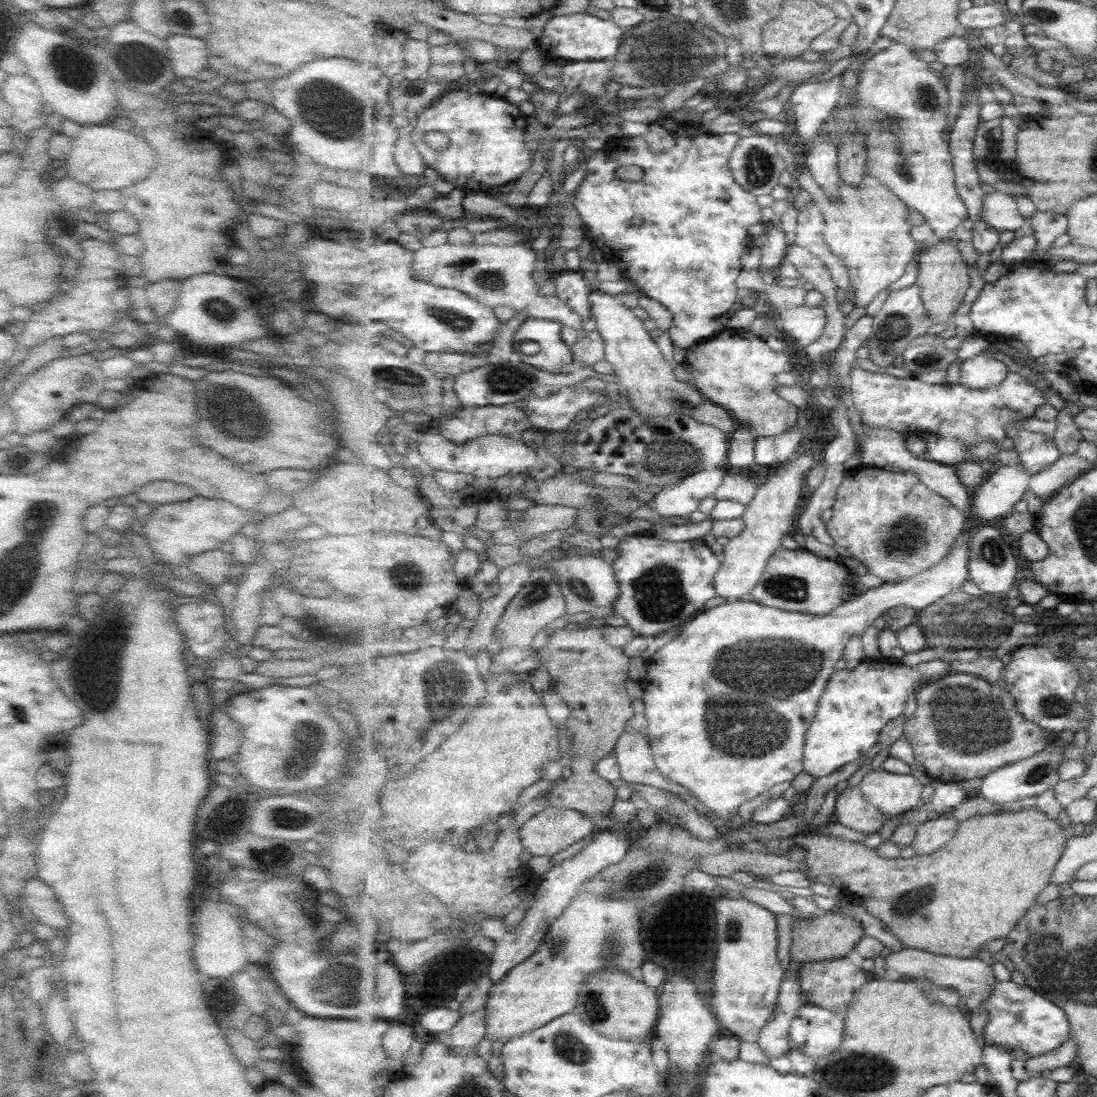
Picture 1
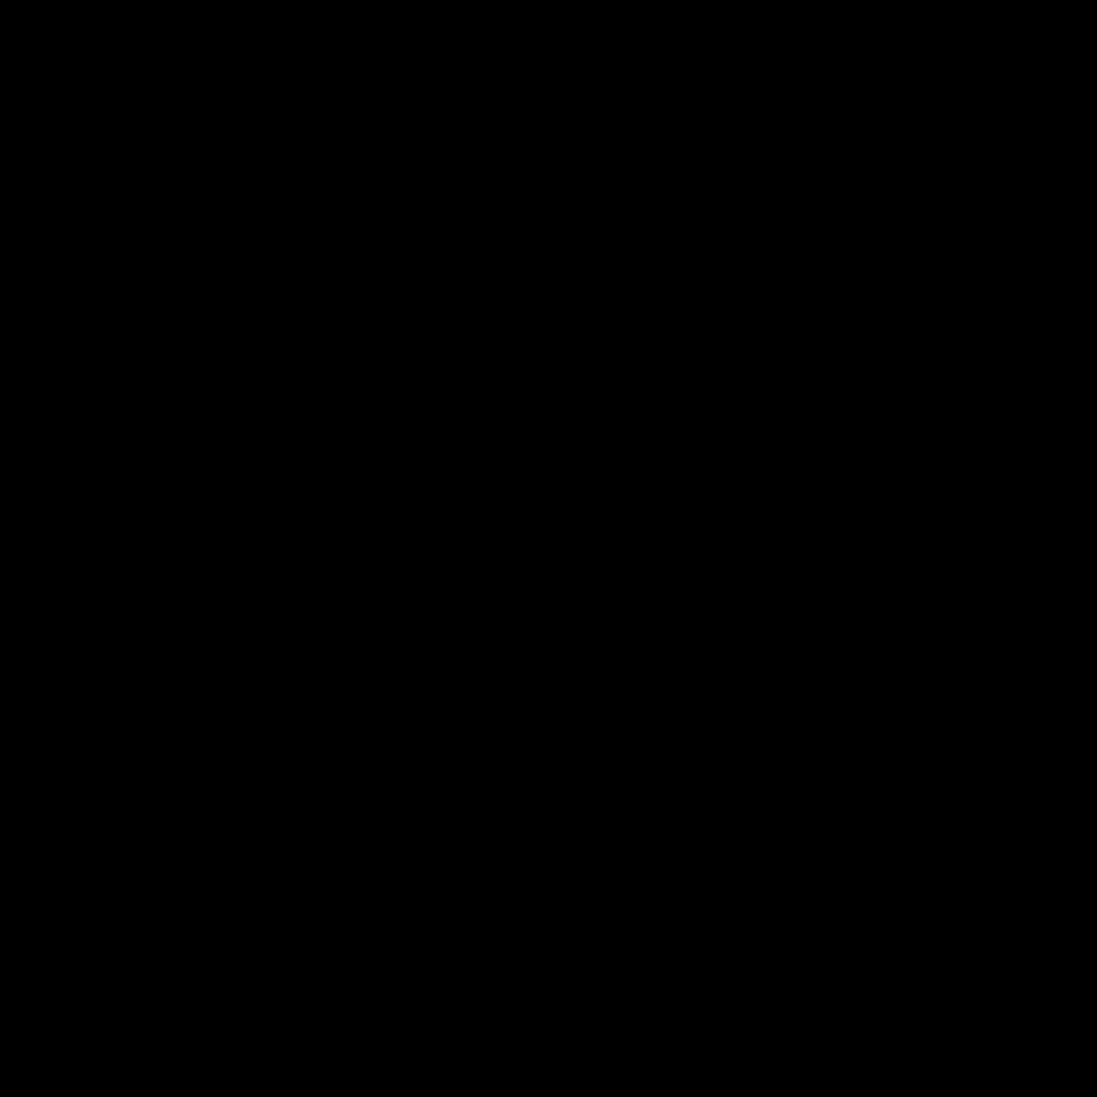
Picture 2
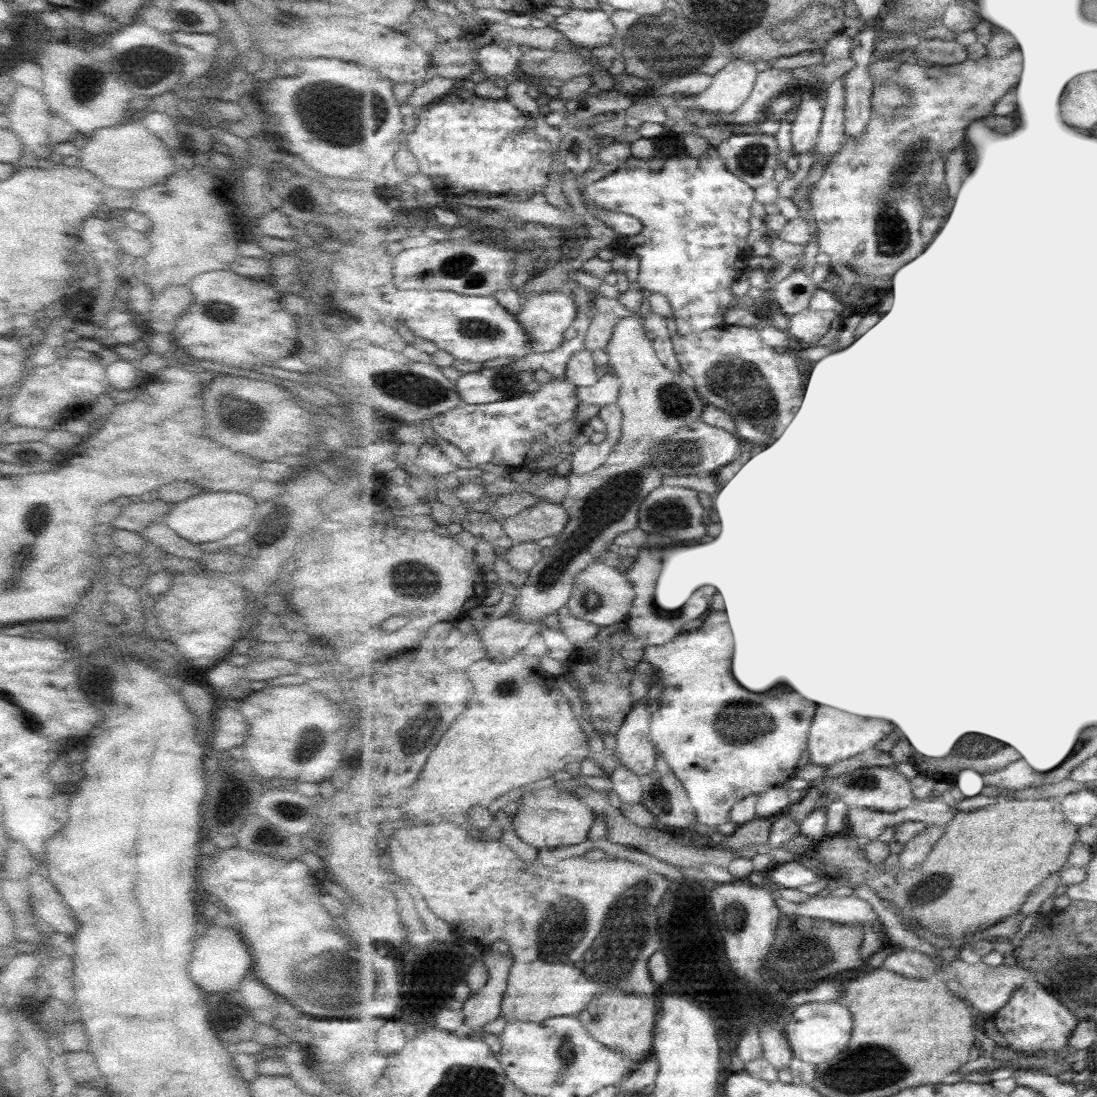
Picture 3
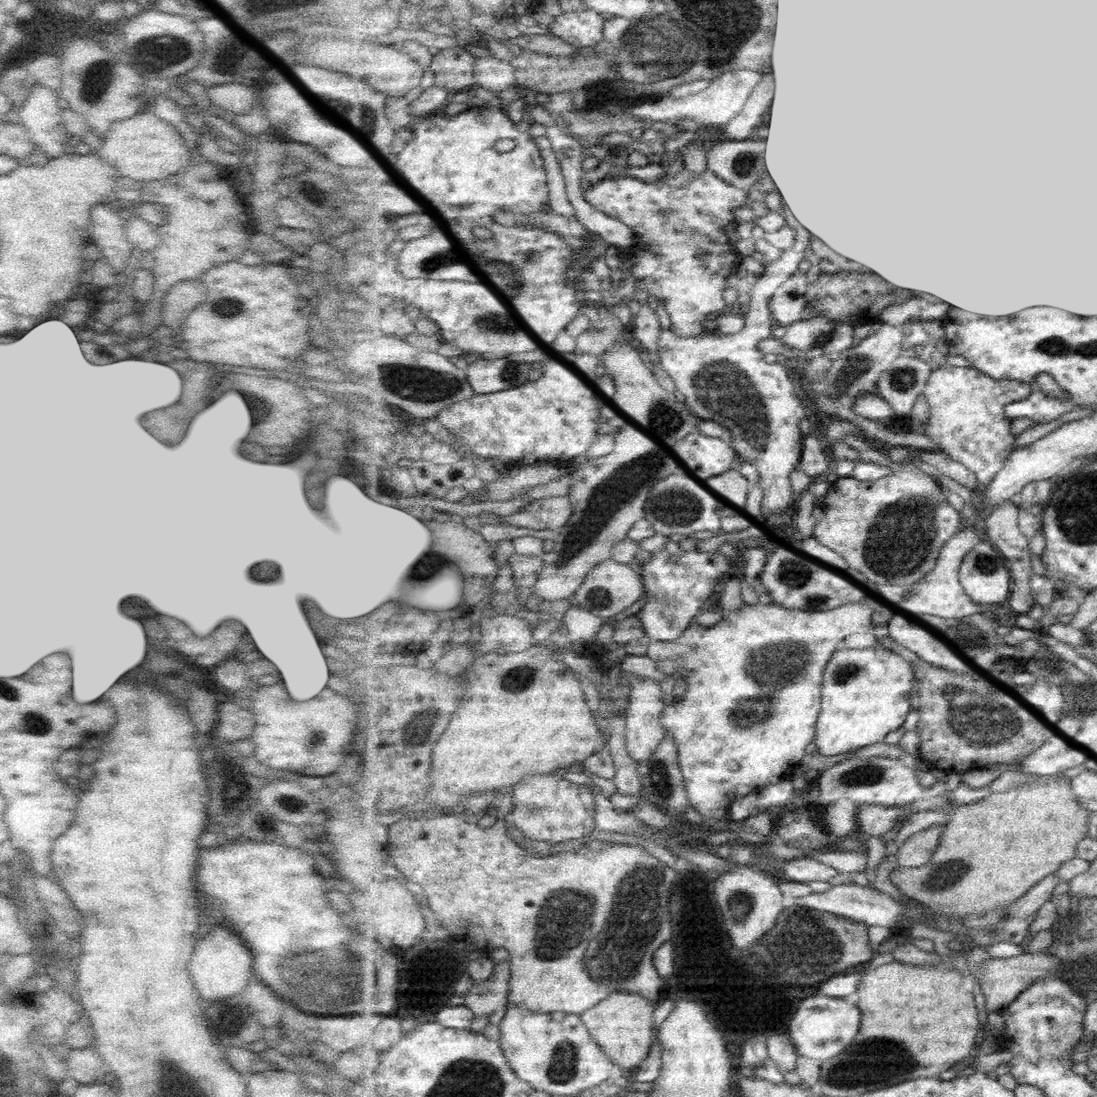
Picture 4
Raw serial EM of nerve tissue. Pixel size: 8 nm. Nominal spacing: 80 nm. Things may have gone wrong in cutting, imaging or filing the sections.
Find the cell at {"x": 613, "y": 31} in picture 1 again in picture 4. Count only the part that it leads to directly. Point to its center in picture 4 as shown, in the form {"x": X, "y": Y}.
{"x": 582, "y": 28}

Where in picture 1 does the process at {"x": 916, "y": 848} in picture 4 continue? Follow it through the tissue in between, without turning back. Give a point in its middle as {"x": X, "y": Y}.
{"x": 939, "y": 832}

